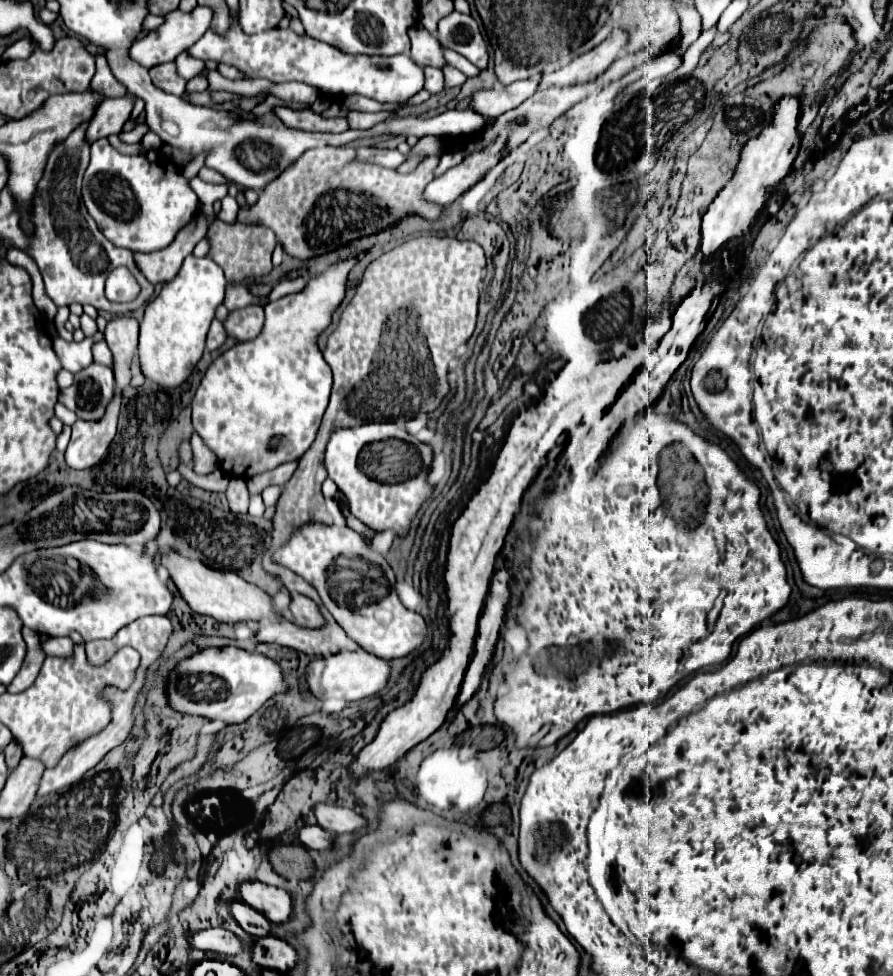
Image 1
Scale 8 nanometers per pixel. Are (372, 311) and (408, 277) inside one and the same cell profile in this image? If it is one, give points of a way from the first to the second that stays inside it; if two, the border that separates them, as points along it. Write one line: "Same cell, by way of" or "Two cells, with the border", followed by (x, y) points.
Same cell, by way of (388, 309)

